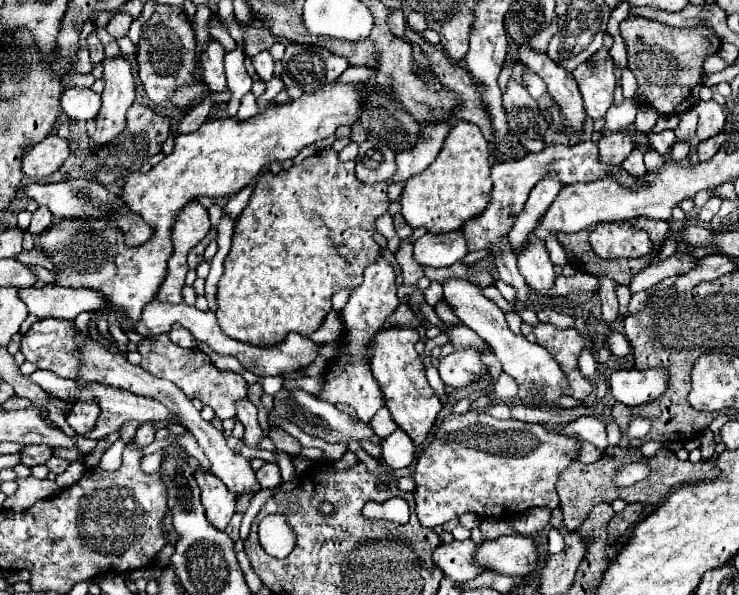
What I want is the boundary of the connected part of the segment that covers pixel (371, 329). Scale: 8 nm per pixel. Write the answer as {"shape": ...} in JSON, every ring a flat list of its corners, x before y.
{"shape":[[379,257,373,265,365,269,363,283,351,293,347,305,339,313,345,325,345,339,343,339,339,355,329,361,329,371,325,375,325,385,319,399,329,401,333,405,351,405,363,423,369,423,383,405,383,393,371,375,365,349,371,345,375,331,385,323,385,319,397,307,399,307,399,299,397,299,395,271,385,257]]}

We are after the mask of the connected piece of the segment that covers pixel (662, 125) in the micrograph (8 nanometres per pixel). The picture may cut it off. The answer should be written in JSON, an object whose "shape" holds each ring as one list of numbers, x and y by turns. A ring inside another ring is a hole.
{"shape":[[677,114,666,116,661,115,657,123,655,124,655,127,651,130,651,133,658,133,665,129,674,130,677,128,679,122,680,118]]}

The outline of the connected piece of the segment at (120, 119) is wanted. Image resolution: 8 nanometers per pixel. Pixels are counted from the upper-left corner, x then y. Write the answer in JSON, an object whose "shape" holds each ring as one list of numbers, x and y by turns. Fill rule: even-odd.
{"shape":[[105,59,103,67,103,105,95,119,97,129,93,133,93,143,97,147,105,147,125,129,125,113,135,101,135,81,127,59]]}

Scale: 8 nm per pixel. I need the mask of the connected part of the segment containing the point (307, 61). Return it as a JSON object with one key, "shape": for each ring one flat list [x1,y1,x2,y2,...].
{"shape":[[299,43,287,45,281,63,283,83,303,91,315,91,327,83,333,83,349,67,347,59,329,53,325,47]]}

